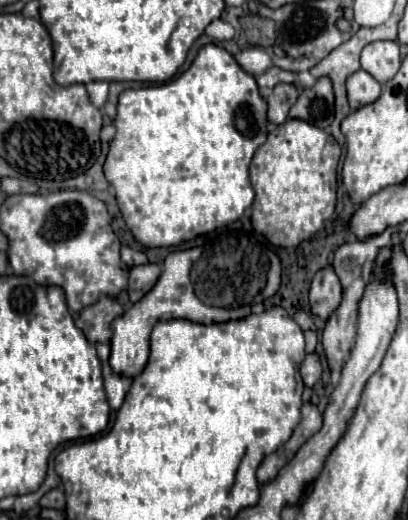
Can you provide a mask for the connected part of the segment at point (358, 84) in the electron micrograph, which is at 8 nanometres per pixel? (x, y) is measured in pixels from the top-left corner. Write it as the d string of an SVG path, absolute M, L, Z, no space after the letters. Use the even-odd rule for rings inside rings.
M364 69L356 71L352 77L348 77L348 103L350 103L350 111L360 109L362 105L368 105L372 101L376 101L380 97L380 83L366 73Z

